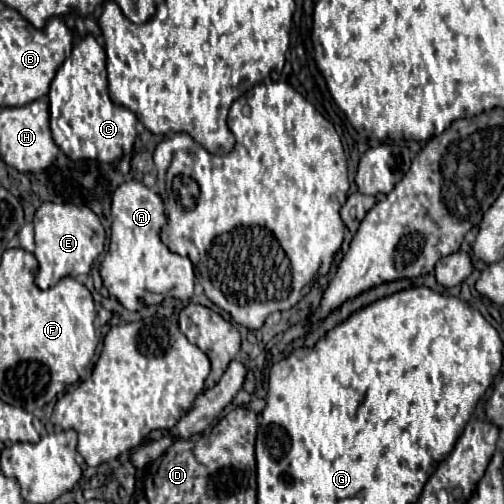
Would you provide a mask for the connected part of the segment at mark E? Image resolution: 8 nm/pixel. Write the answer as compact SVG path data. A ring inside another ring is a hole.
M44 202L36 210L34 220L34 255L38 258L38 274L36 284L40 290L52 288L60 278L64 276L80 276L88 274L92 268L92 262L102 254L104 242L106 242L106 230L98 216L86 208L76 204L54 204Z

